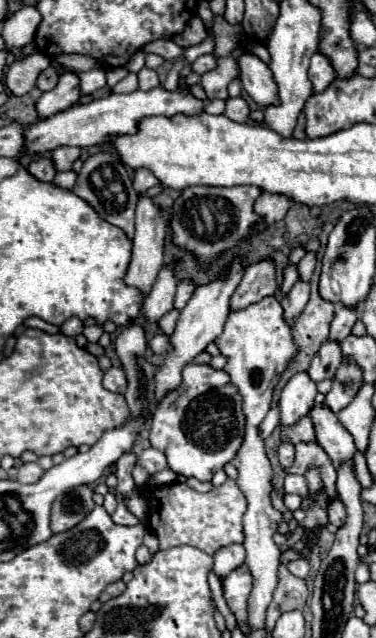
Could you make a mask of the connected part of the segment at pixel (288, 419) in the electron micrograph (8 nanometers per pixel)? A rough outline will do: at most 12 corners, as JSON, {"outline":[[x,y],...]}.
{"outline":[[296,374],[280,396],[280,426],[290,428],[314,406],[316,384]]}

